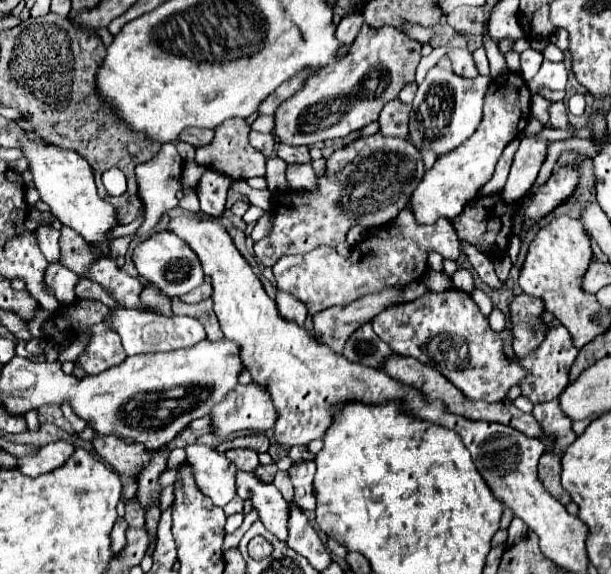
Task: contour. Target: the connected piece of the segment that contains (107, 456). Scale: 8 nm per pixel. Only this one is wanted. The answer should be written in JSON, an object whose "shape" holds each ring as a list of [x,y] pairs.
{"shape":[[[96,436],[92,448],[108,466],[124,476],[136,476],[138,470],[152,460],[152,452],[142,444],[126,444],[116,436]]]}

